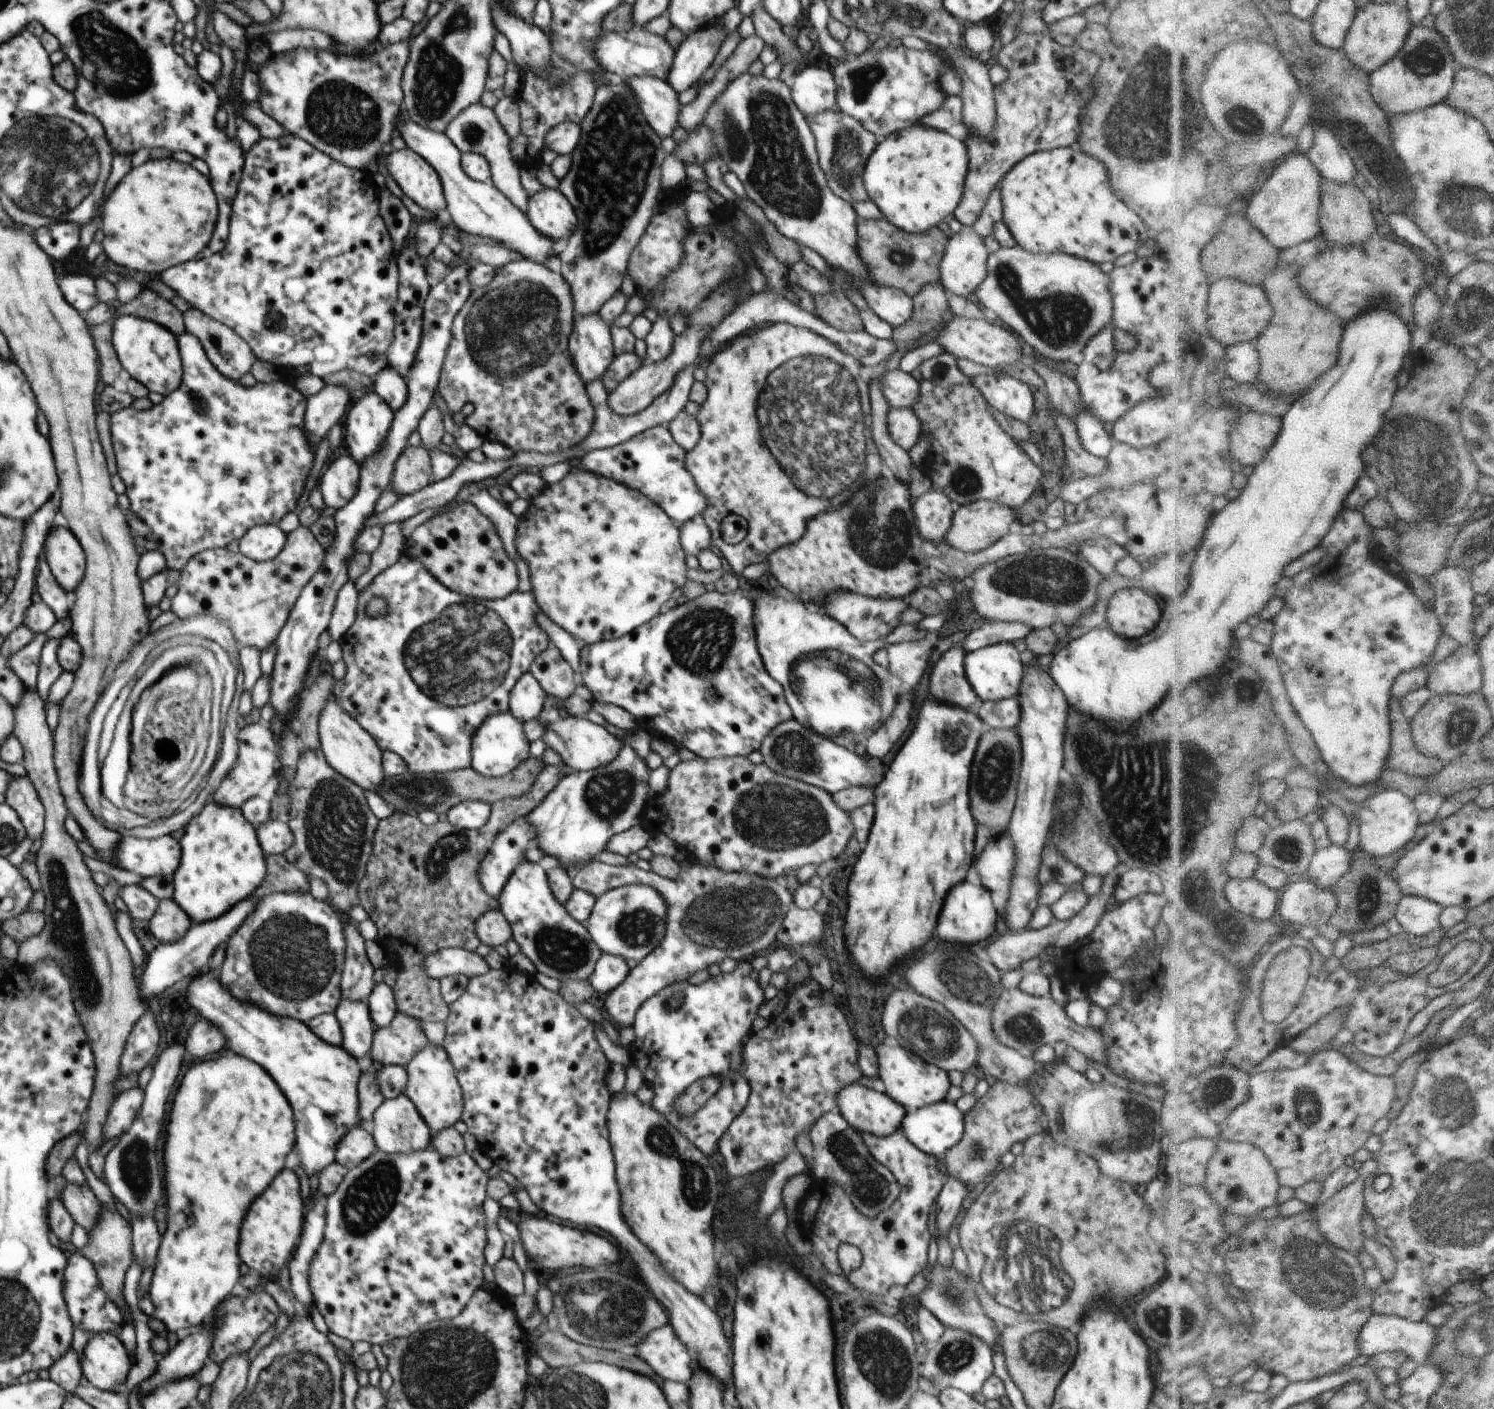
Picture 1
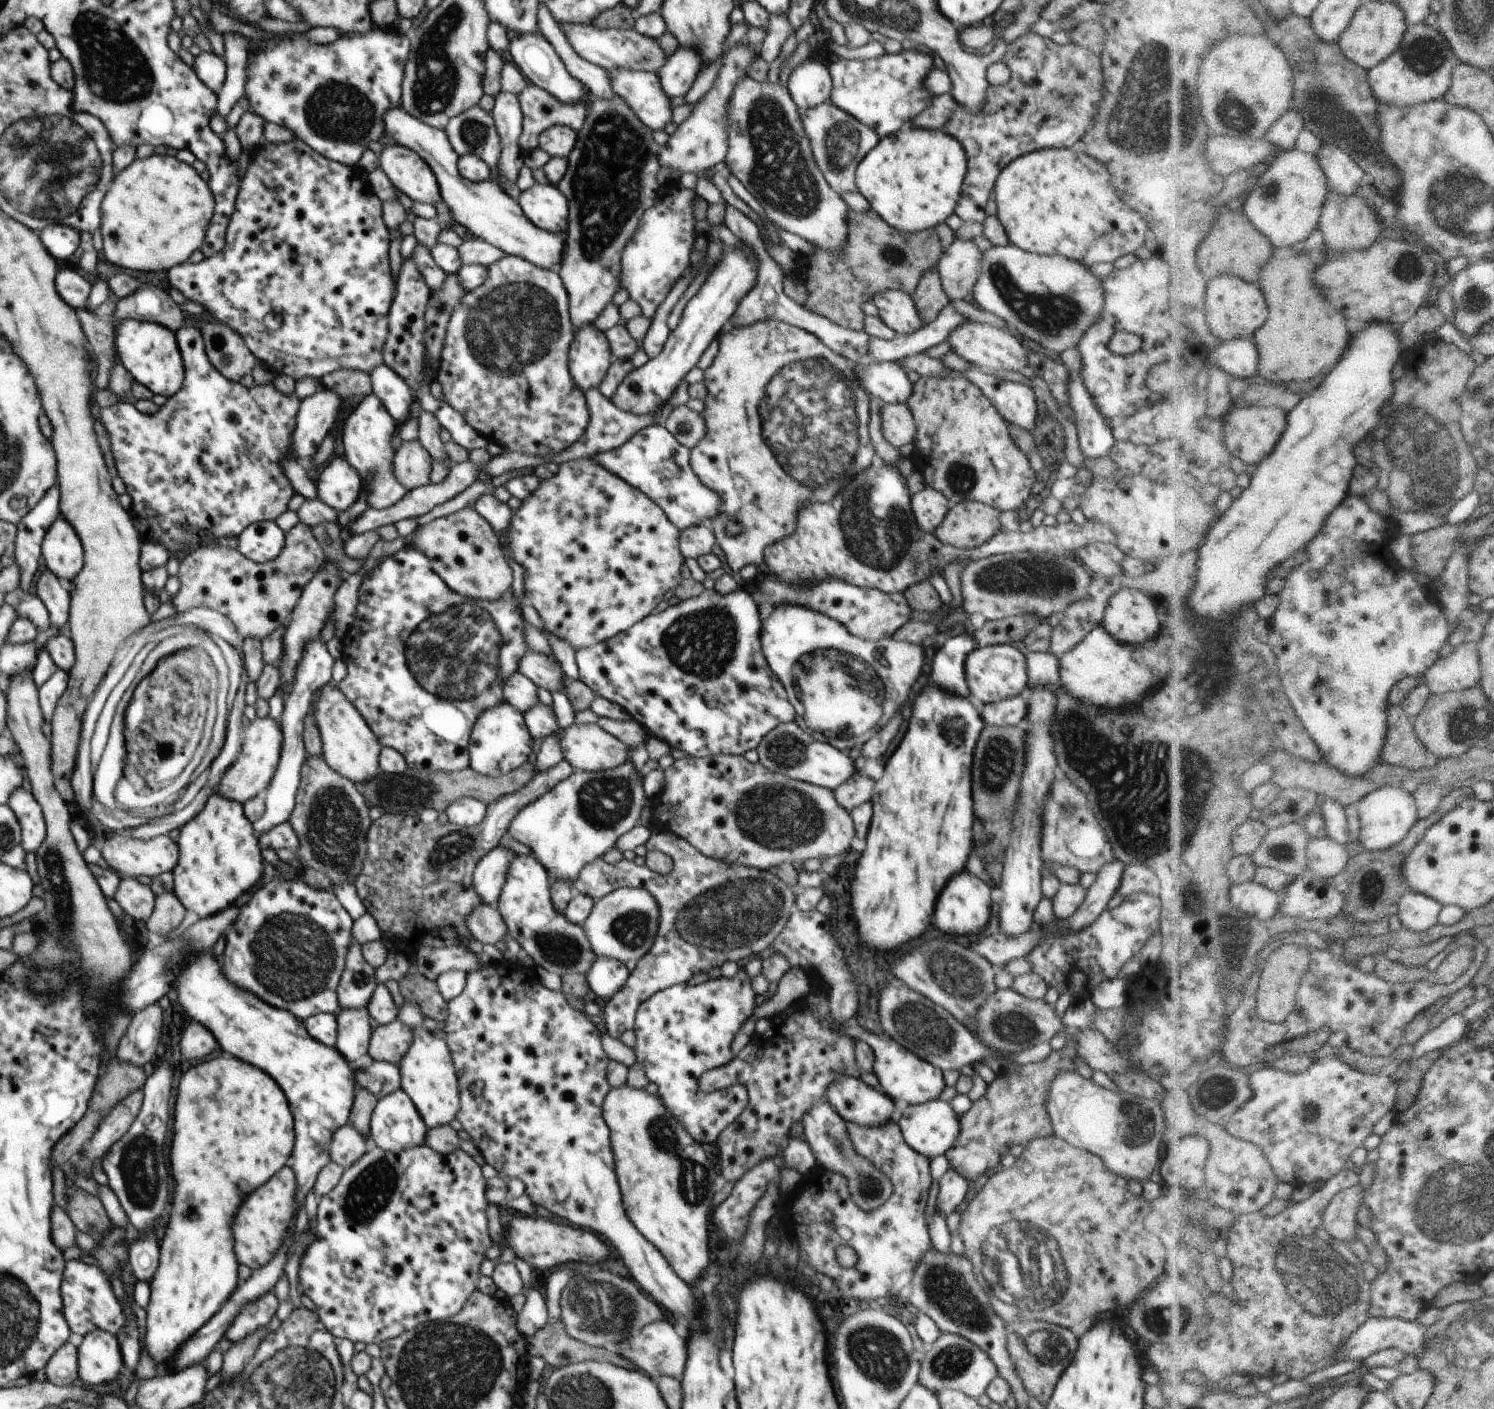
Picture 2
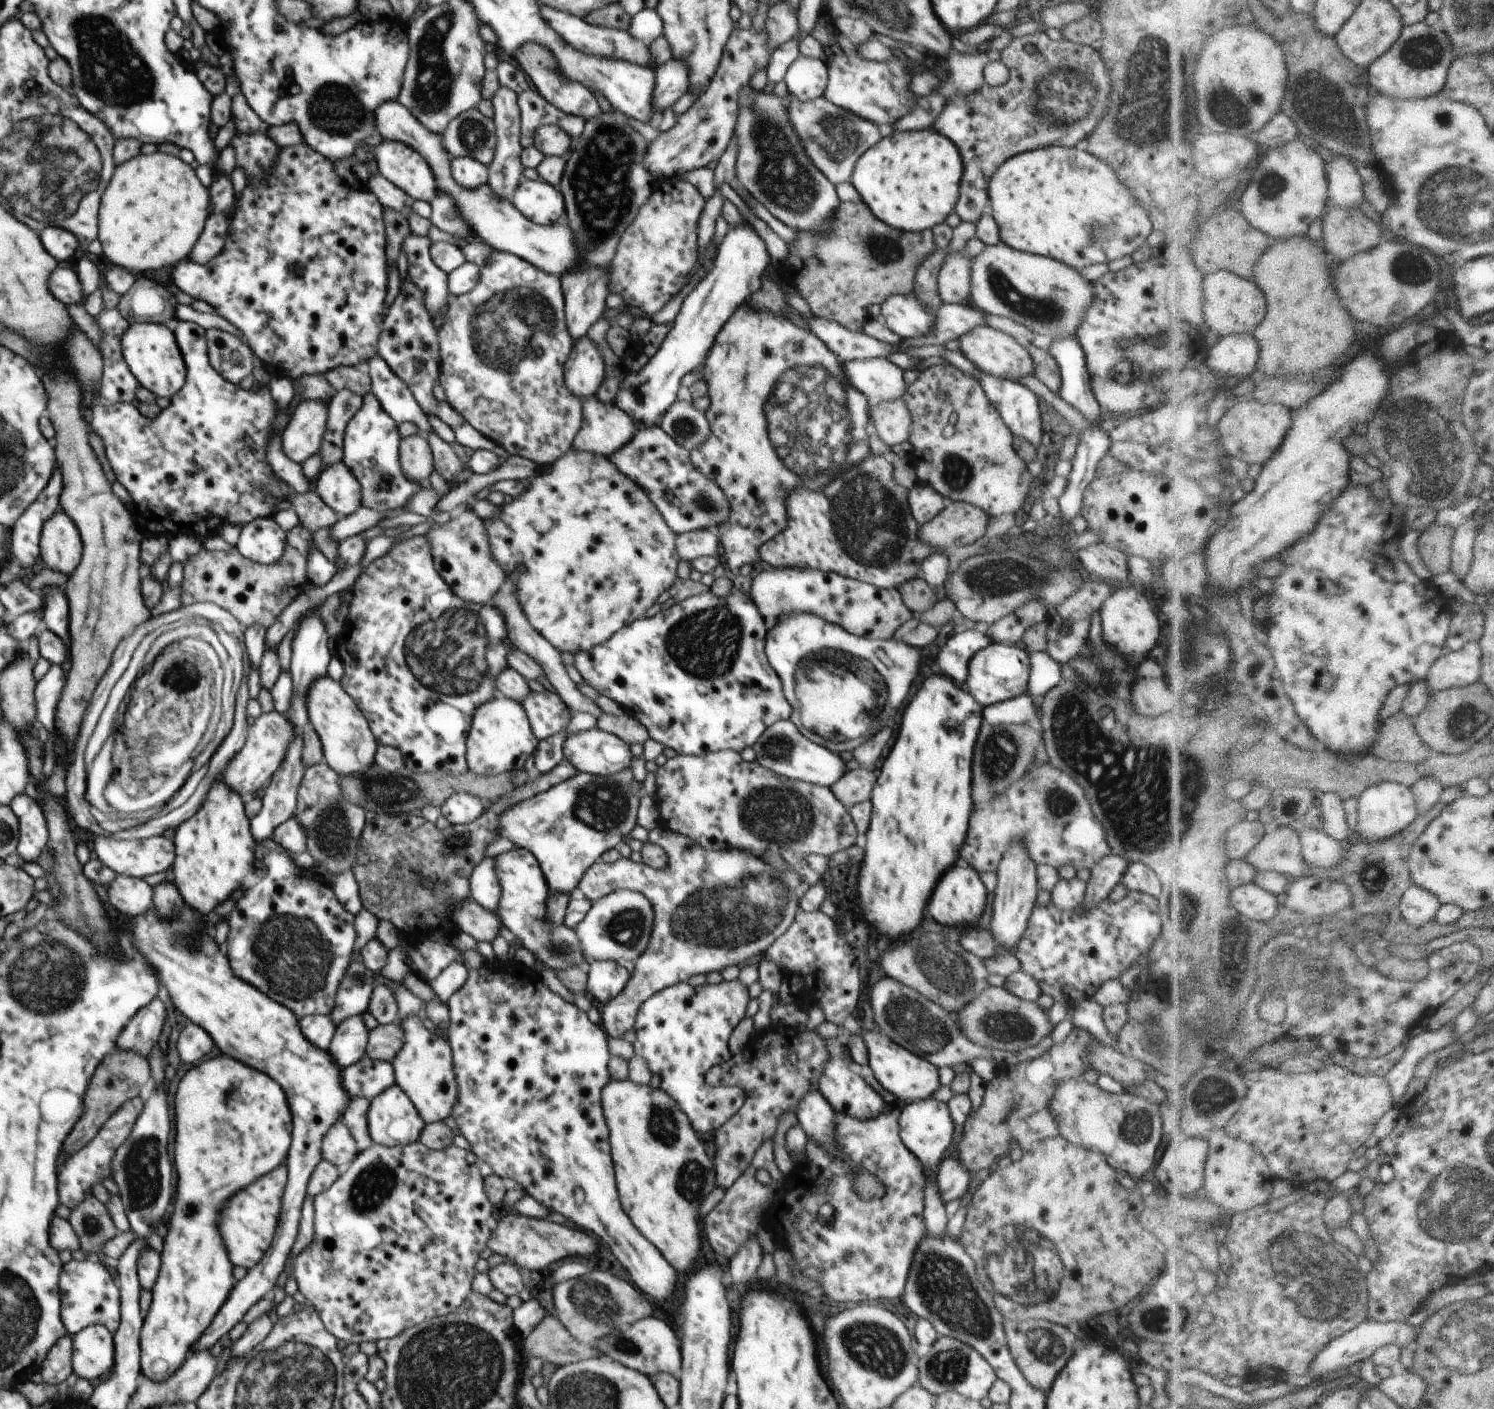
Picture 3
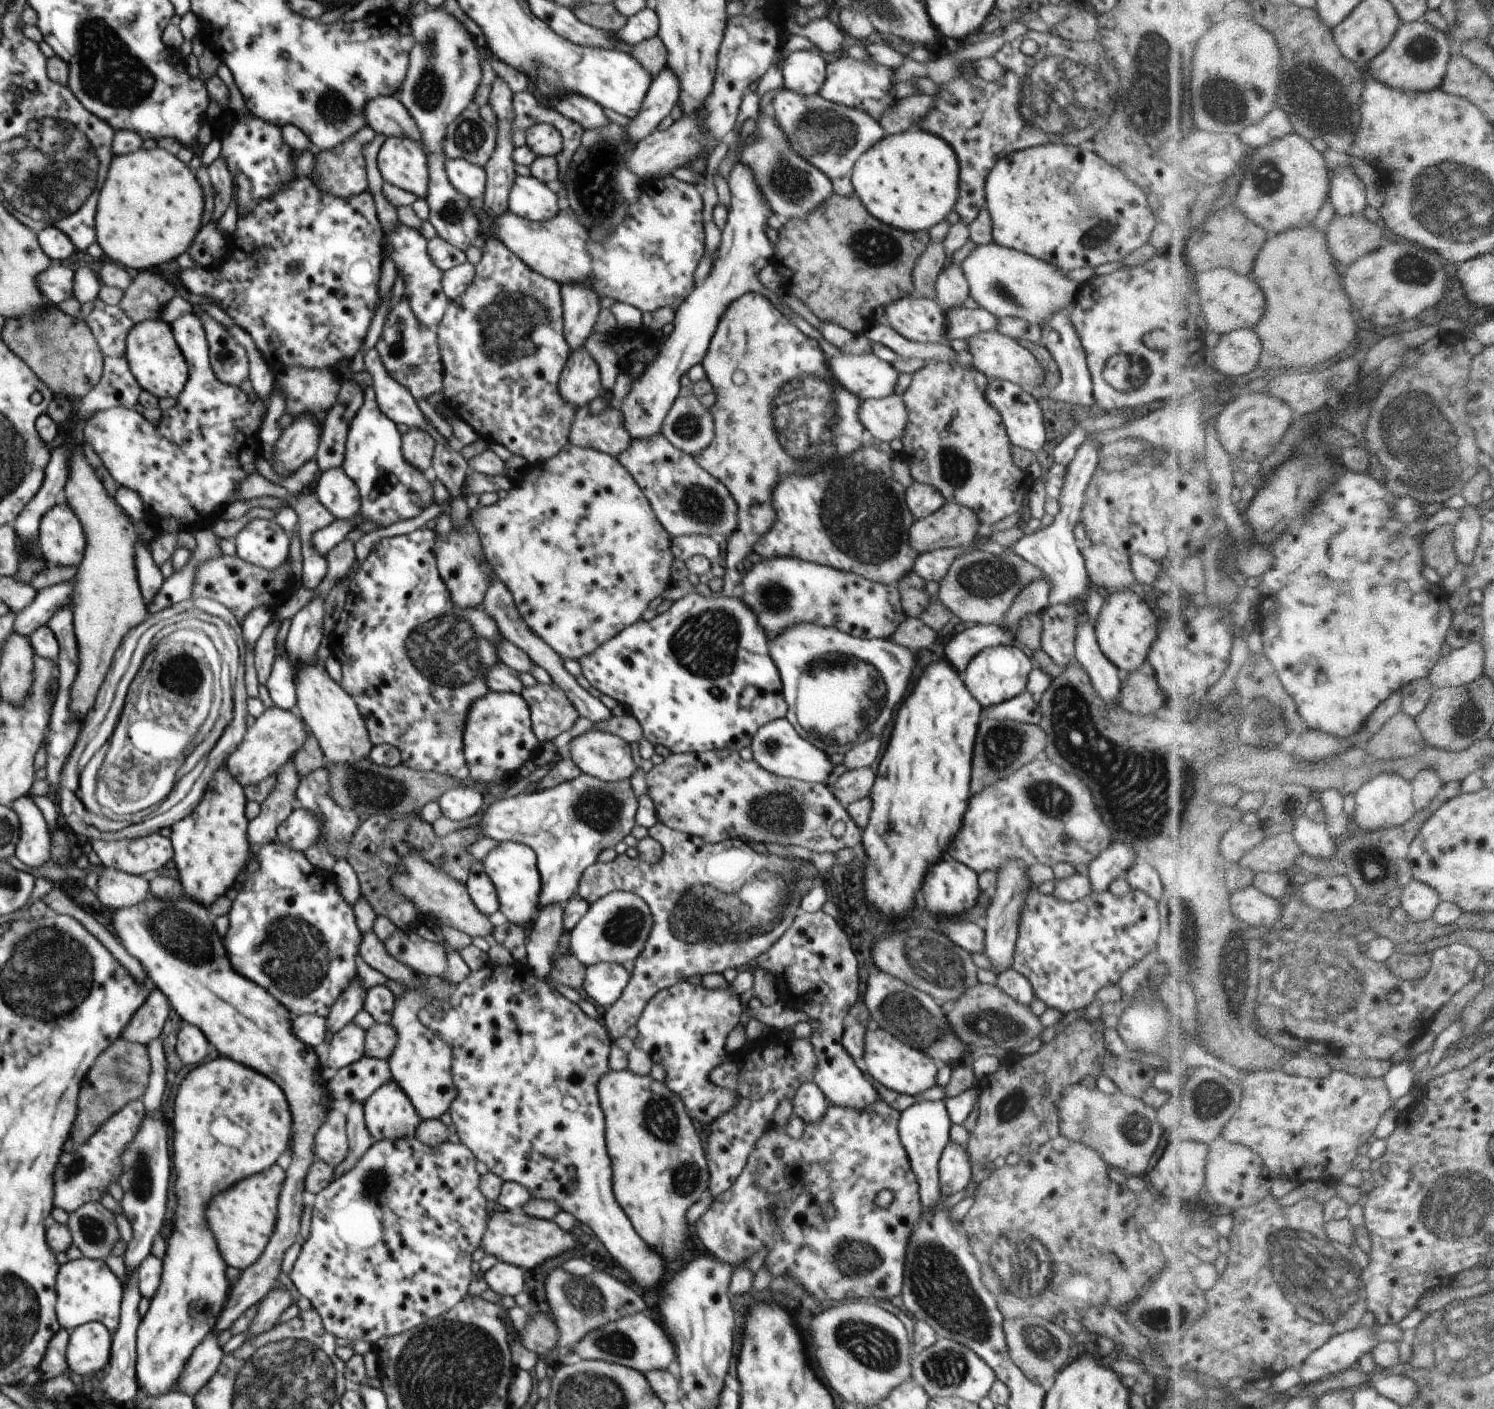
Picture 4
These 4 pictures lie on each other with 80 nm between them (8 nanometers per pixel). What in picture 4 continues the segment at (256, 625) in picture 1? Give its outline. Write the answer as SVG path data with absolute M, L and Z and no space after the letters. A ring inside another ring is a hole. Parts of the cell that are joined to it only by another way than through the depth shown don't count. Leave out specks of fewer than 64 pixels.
M221 555L211 561L202 562L194 576L192 595L194 599L204 598L226 606L238 621L244 621L253 609L266 607L274 609L289 593L291 568L287 559L278 569L267 570L250 565L237 555Z

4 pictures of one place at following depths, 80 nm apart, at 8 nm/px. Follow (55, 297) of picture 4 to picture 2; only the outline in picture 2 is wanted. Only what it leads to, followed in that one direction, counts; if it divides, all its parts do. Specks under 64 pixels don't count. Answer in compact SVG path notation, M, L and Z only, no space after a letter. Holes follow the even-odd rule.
M61 268L55 277L56 292L65 304L72 309L86 309L86 301L91 293L92 285L74 268Z

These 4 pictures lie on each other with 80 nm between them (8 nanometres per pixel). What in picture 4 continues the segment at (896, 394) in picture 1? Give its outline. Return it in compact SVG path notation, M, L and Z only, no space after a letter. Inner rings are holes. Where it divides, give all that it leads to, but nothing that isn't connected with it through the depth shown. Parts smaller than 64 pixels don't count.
M871 352L829 358L827 365L832 381L838 383L842 395L849 399L857 395L864 402L895 395L899 373Z

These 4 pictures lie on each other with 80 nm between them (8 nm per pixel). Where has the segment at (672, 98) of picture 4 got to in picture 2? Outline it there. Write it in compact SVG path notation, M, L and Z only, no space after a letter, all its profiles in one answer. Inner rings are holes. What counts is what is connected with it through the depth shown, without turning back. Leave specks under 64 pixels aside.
M679 48L658 70L658 80L668 98L684 97L692 88L702 69L702 56L695 48Z

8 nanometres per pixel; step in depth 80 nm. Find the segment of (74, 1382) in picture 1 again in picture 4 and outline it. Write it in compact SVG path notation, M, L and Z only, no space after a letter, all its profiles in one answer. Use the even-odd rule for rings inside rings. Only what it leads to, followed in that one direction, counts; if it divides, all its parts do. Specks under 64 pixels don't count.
M62 1329L50 1340L42 1363L39 1365L38 1374L40 1382L48 1381L69 1372L66 1359L70 1332Z

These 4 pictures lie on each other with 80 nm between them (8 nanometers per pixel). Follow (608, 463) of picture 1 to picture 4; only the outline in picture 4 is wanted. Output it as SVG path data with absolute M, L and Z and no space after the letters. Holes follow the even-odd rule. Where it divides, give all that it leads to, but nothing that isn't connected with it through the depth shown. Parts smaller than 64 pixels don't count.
M661 433L646 439L633 439L631 446L617 457L621 466L634 478L649 501L660 525L671 537L702 534L723 542L737 526L736 502L726 486L698 466L694 456L675 448Z

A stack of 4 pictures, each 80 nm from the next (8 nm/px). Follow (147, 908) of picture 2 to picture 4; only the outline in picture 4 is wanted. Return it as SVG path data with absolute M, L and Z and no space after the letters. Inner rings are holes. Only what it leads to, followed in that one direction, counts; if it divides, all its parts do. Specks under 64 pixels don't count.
M107 868L98 876L98 896L102 906L118 911L144 902L151 893L149 877L130 875Z

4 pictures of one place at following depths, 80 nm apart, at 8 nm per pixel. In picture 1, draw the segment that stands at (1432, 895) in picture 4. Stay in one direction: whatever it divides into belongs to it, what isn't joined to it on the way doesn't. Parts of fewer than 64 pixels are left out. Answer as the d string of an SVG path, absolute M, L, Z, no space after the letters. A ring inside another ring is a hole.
M1406 895L1400 902L1396 918L1413 936L1426 937L1441 927L1441 917L1445 908L1444 904L1430 898Z

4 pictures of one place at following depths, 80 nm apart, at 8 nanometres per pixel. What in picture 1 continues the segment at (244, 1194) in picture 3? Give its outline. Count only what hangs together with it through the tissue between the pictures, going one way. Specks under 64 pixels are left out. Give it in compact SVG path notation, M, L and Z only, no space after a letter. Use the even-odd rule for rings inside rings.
M283 1169L274 1181L252 1200L242 1226L238 1240L238 1256L241 1263L250 1267L263 1280L275 1280L280 1270L291 1260L292 1252L298 1244L303 1228L303 1205L300 1197L300 1182L295 1172Z

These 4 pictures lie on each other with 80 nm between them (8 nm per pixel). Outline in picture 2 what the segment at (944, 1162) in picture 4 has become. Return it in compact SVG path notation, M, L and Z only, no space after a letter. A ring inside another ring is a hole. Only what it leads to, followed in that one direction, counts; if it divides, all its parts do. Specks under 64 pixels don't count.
M948 1168L939 1183L940 1192L938 1193L937 1208L940 1210L940 1214L947 1218L957 1210L964 1200L969 1187L968 1180L958 1174L956 1170Z

